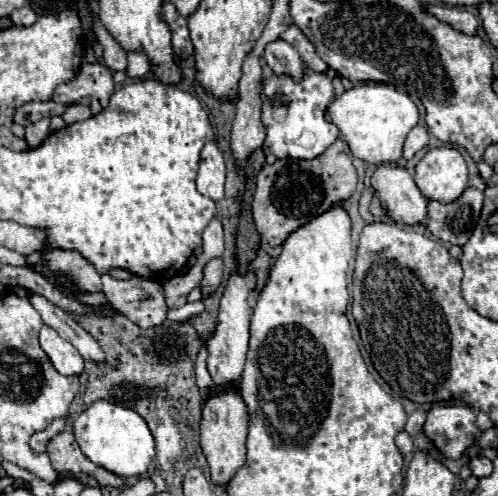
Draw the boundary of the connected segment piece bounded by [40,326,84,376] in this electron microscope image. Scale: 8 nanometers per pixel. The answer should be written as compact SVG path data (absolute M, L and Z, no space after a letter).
M50 326L40 330L40 346L48 354L52 366L64 376L80 376L84 372L84 360L78 350L64 338L56 334Z

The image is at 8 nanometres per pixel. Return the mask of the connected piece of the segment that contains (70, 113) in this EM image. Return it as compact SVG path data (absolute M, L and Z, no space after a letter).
M78 102L78 104L68 106L68 110L62 114L62 118L64 118L66 124L80 122L80 120L86 120L86 118L90 118L90 116L92 116L92 110L90 110L90 106L84 104L84 102Z

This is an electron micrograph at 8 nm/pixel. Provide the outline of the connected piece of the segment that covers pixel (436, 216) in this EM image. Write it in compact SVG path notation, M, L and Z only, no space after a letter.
M466 188L464 194L454 204L442 204L432 200L428 204L424 224L436 238L448 244L464 246L478 222L480 210L482 210L482 192L476 188Z

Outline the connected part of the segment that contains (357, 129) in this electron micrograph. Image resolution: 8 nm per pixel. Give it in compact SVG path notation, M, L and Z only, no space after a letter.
M366 82L354 86L352 90L346 90L328 108L328 116L342 132L342 138L348 142L350 152L370 164L398 162L402 158L402 146L408 132L420 120L418 106L406 92L400 92L392 84L380 82Z

